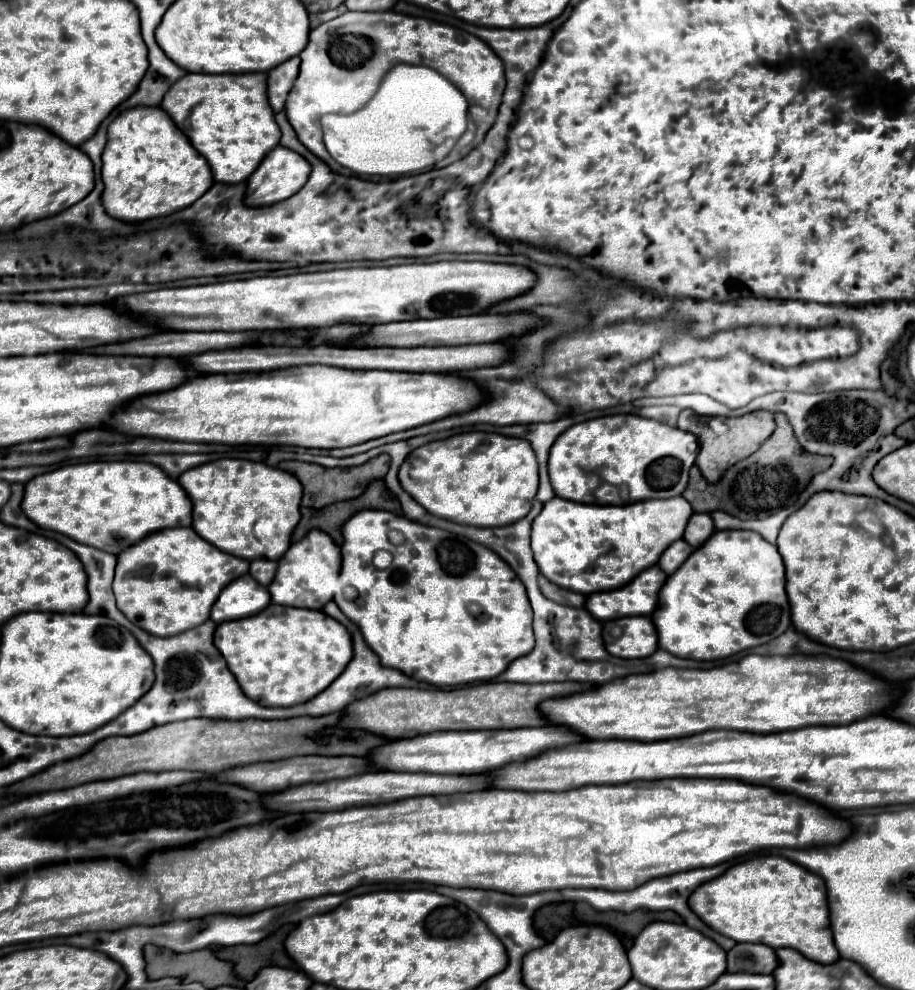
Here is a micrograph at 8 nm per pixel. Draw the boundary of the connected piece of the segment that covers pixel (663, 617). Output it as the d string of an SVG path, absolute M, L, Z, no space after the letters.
M717 530L717 532L713 532L713 536L703 546L699 546L693 552L693 556L689 556L689 560L685 560L685 564L667 580L669 582L665 582L665 588L661 588L661 600L659 600L657 612L653 612L653 622L657 624L657 632L659 632L659 648L671 652L673 656L691 658L691 660L709 660L709 662L723 660L723 658L739 654L743 650L749 650L749 648L755 648L755 646L761 646L761 644L775 640L791 624L789 602L787 602L787 594L785 594L785 568L783 568L781 554L779 554L775 544L769 544L761 534L757 534L753 530Z

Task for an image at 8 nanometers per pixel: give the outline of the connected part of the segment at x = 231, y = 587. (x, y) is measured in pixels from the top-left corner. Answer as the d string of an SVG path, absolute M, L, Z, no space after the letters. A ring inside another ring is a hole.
M245 574L223 588L221 596L213 604L211 620L221 624L221 622L253 616L265 610L269 602L271 598L267 588L257 584L249 574Z

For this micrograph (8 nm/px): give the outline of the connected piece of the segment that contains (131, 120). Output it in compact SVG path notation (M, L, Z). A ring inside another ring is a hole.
M159 106L123 110L107 128L107 146L101 158L101 178L105 184L101 200L113 218L125 222L173 214L193 204L213 186L207 160Z

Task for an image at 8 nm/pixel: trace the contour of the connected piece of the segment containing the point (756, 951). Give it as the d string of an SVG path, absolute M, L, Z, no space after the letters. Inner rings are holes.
M737 944L727 952L727 972L753 972L771 974L779 960L767 944Z

